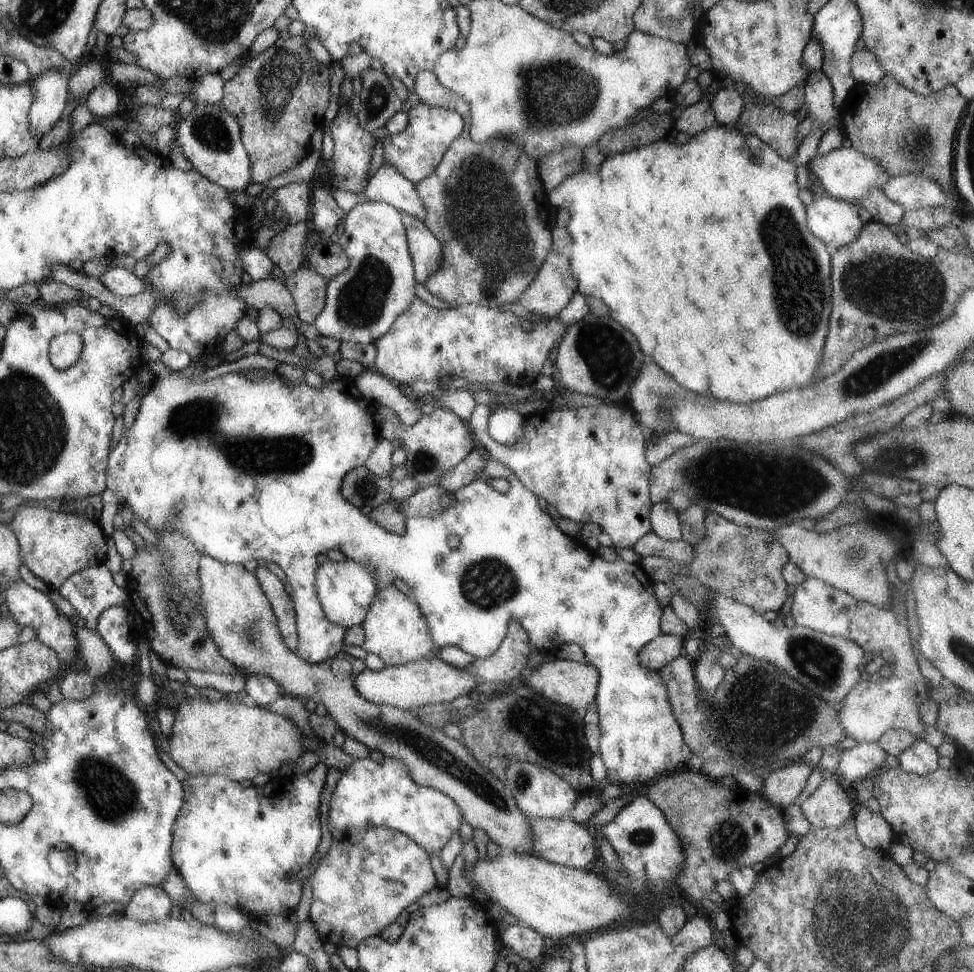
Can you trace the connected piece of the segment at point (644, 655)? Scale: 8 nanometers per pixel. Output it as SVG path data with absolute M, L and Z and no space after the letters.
M660 633L651 640L640 652L639 661L641 665L659 671L664 665L672 662L675 658L685 654L686 638L676 635L665 635Z

